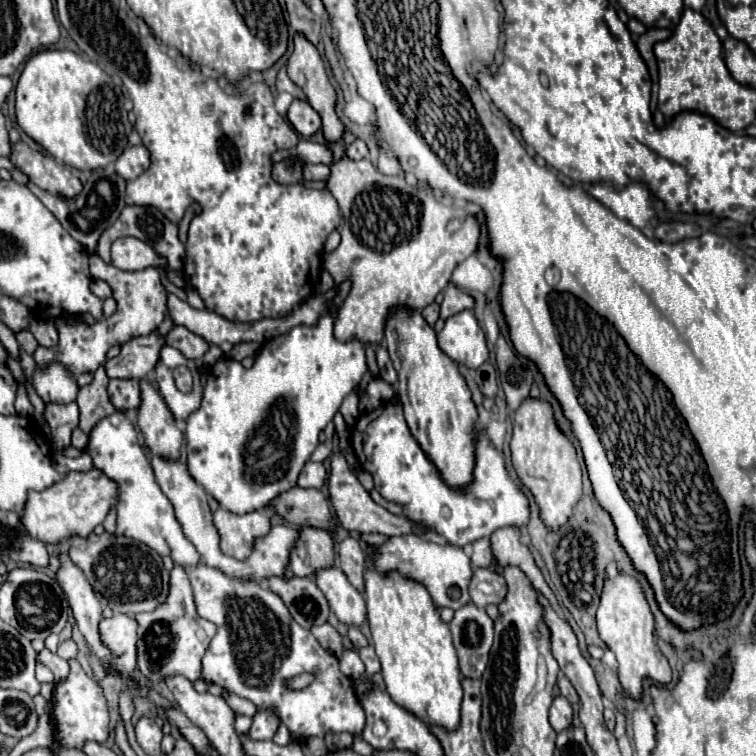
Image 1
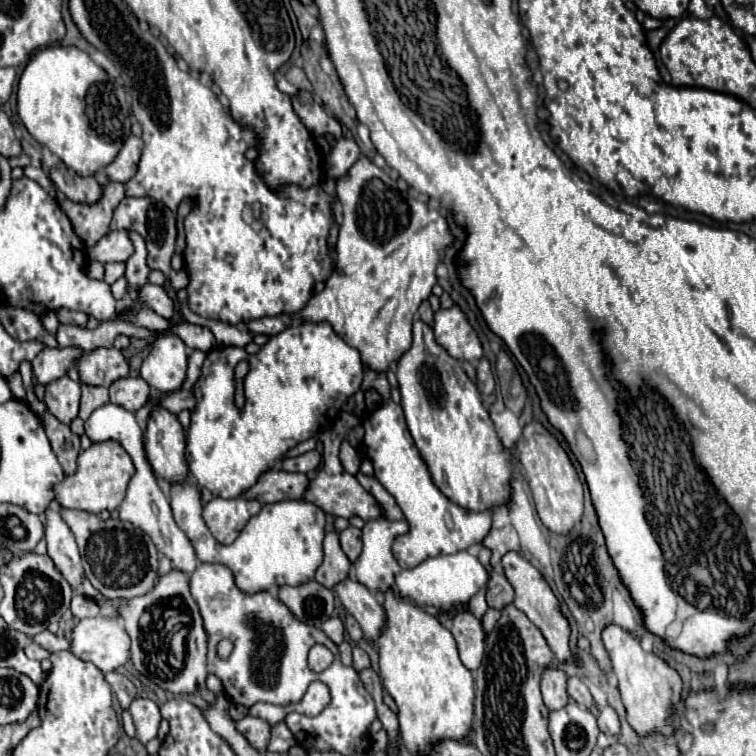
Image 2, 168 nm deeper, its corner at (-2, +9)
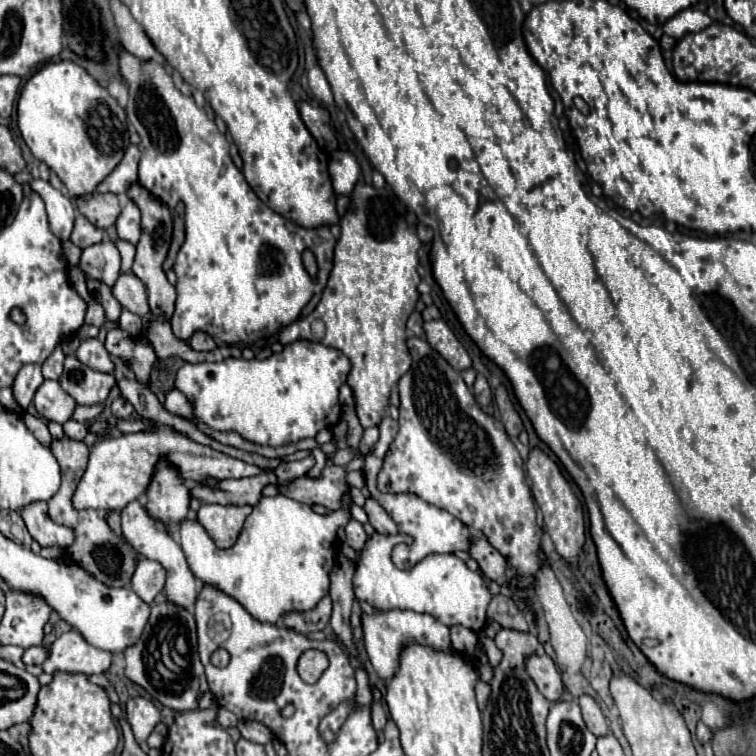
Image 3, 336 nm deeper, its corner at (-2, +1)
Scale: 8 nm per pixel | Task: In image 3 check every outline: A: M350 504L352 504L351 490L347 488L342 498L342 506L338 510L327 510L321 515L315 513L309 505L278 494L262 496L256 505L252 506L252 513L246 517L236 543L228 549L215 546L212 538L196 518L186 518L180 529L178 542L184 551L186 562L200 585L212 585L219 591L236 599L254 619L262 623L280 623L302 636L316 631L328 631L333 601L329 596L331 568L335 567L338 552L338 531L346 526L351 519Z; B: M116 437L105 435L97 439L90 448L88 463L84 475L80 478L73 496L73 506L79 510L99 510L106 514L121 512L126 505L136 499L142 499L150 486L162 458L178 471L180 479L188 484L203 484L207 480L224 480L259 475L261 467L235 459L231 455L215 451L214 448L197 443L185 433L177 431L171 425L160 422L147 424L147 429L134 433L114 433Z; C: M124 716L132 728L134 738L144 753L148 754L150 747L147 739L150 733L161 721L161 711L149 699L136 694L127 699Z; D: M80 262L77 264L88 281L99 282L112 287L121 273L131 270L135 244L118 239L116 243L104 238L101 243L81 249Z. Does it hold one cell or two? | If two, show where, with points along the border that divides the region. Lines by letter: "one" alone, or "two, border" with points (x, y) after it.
A: two, border (328, 594), (307, 610), (288, 611), (281, 618), (281, 622)
B: one
C: one
D: two, border (115, 243), (119, 253), (121, 272)

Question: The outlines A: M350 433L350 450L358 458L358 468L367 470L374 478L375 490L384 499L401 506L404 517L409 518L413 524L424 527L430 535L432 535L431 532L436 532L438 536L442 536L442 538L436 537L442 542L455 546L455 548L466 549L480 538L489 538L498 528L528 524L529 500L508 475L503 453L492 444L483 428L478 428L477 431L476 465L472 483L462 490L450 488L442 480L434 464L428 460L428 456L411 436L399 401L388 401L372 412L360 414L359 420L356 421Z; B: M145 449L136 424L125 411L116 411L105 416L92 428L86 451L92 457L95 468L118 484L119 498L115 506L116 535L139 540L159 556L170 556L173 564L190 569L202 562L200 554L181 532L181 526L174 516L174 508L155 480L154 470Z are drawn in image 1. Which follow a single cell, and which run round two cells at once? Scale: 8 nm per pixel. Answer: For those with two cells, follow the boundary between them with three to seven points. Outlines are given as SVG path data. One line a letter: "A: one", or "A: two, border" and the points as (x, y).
A: one
B: one

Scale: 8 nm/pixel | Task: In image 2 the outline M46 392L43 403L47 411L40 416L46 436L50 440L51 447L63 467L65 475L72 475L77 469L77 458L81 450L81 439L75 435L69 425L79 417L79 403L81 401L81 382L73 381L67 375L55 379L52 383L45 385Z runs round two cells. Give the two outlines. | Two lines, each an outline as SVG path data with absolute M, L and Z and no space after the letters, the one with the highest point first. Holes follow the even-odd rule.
M64 375L45 386L43 403L46 404L47 410L60 423L70 425L74 419L79 417L81 382L73 381Z
M48 410L40 416L40 420L65 475L72 475L77 469L81 439L73 433L69 425L60 423Z

